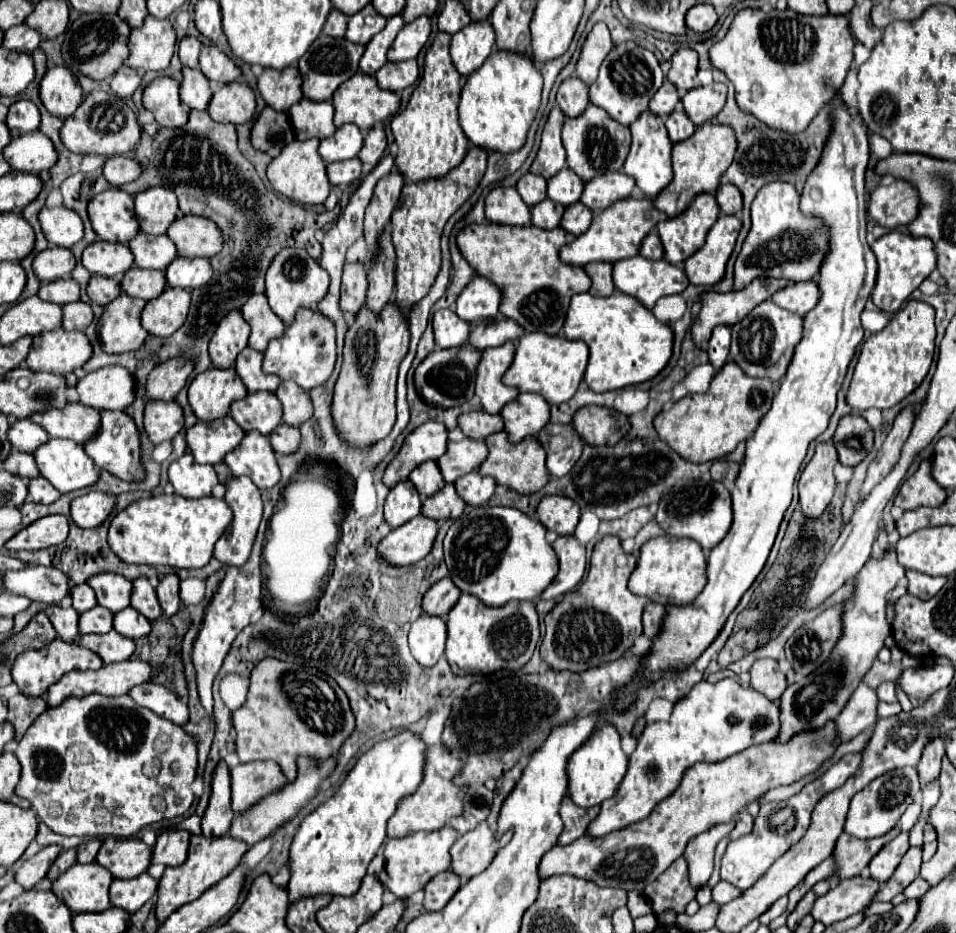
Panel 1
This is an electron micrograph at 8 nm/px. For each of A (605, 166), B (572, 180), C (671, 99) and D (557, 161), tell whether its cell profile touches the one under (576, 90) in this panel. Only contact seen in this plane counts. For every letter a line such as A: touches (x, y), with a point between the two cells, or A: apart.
A: touches (577, 115)
B: apart
C: apart
D: touches (561, 110)

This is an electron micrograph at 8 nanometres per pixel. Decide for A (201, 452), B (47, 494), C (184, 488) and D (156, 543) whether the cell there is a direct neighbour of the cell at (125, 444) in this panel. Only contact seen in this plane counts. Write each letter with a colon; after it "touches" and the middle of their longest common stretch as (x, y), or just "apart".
A: apart
B: apart
C: apart
D: apart

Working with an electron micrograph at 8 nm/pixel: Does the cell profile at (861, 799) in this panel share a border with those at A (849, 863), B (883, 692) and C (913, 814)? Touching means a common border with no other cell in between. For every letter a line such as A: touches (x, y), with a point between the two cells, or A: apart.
A: touches (858, 837)
B: apart
C: touches (904, 811)

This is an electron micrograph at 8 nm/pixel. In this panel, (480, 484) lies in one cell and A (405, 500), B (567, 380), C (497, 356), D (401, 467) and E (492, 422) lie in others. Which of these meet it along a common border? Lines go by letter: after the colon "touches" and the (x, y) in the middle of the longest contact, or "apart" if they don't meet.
A: apart
B: apart
C: apart
D: apart
E: apart

